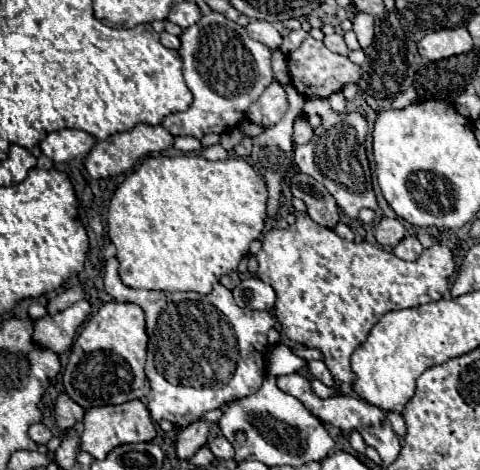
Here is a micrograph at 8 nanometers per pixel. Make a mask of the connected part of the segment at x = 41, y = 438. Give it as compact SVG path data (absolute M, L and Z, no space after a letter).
M34 423L34 425L30 427L28 435L30 435L36 443L44 443L44 445L52 439L52 431L50 431L46 425L42 425L42 423Z

